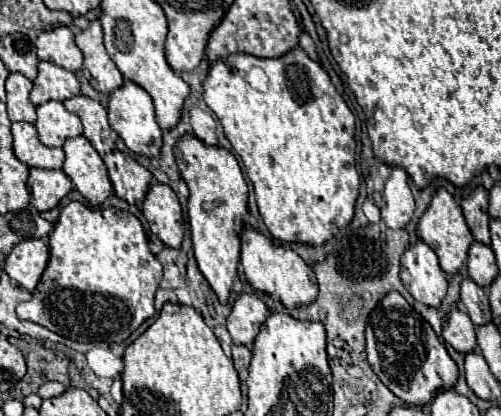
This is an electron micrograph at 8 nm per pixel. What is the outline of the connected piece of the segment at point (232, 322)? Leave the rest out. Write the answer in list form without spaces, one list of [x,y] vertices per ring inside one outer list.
[[[242,293],[236,297],[232,311],[226,319],[228,333],[234,343],[252,345],[254,337],[258,335],[260,325],[270,315],[264,301],[258,297],[258,293]]]

